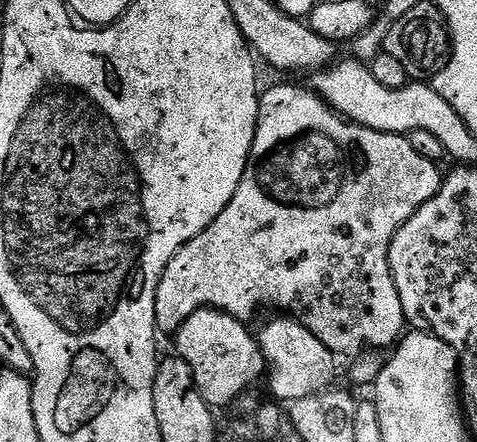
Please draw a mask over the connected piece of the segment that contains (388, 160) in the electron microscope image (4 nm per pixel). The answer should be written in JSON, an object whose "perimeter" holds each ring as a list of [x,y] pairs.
{"perimeter":[[[276,85],[273,89],[260,93],[260,114],[256,124],[256,134],[252,150],[246,163],[246,171],[242,183],[238,183],[238,191],[234,191],[234,199],[226,203],[226,211],[202,231],[190,243],[186,243],[170,259],[156,292],[156,327],[161,334],[175,335],[199,309],[217,309],[234,319],[245,323],[251,322],[251,317],[259,309],[281,309],[281,314],[287,315],[293,321],[302,323],[314,335],[314,339],[322,339],[333,355],[352,353],[359,355],[365,351],[388,351],[399,342],[406,329],[402,299],[398,299],[398,291],[394,283],[394,275],[390,271],[390,243],[394,235],[440,189],[442,180],[441,166],[430,159],[422,159],[414,147],[410,147],[407,136],[398,133],[379,133],[357,125],[355,121],[345,121],[340,114],[335,113],[315,91],[300,85]]]}

